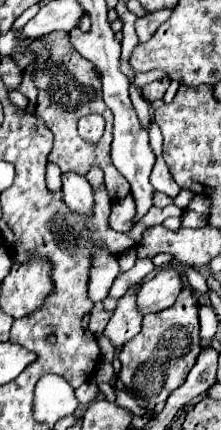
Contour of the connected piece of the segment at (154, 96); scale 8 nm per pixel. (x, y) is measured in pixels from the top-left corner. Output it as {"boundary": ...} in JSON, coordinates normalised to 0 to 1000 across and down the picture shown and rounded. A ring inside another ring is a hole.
{"boundary":[[[738,181],[738,186],[701,186],[701,191],[683,191],[683,195],[656,195],[656,200],[638,205],[638,219],[647,219],[647,228],[674,233],[674,237],[719,233],[719,228],[747,223],[765,195],[774,195],[774,186],[756,186],[756,181]]]}

